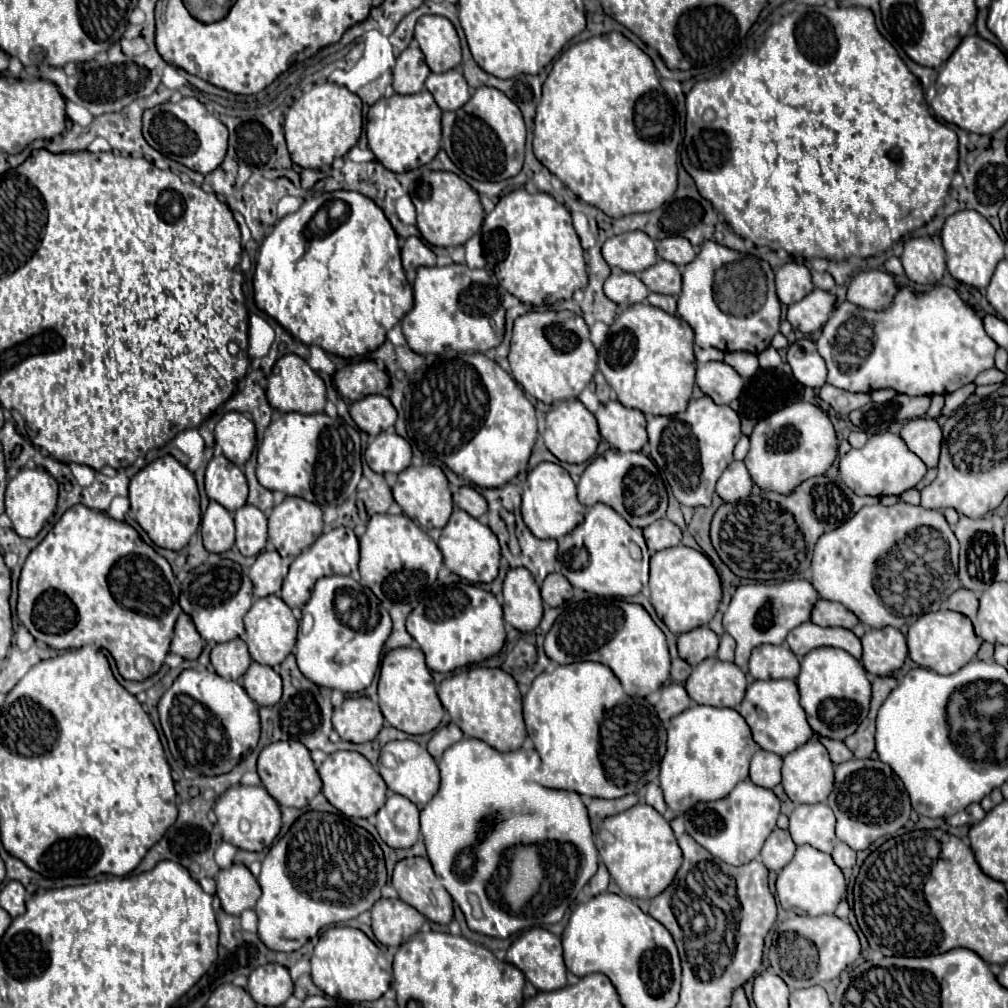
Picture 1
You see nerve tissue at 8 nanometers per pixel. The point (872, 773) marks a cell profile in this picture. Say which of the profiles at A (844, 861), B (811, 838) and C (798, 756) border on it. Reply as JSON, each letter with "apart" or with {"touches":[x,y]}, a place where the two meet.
{"A":{"touches":[847,845]},"B":{"touches":[836,820]},"C":{"touches":[833,783]}}

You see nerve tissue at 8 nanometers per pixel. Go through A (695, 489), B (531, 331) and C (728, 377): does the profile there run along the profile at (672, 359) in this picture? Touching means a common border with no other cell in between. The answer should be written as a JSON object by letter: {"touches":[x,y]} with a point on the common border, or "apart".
{"A":{"touches":[668,415]},"B":{"touches":[597,359]},"C":{"touches":[694,373]}}

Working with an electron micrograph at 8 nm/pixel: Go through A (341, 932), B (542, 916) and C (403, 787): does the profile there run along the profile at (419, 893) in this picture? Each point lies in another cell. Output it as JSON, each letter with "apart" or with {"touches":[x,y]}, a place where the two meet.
{"A":"apart","B":{"touches":[439,880]},"C":"apart"}

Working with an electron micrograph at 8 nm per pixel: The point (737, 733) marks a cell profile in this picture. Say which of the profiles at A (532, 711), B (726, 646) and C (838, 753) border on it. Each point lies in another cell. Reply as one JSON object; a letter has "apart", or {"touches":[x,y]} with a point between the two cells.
{"A":{"touches":[665,751]},"B":"apart","C":"apart"}

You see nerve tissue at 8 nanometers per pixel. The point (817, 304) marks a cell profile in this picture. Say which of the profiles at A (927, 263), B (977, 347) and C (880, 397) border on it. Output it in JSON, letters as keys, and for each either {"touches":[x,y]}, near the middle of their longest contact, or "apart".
{"A":"apart","B":{"touches":[828,318]},"C":"apart"}

